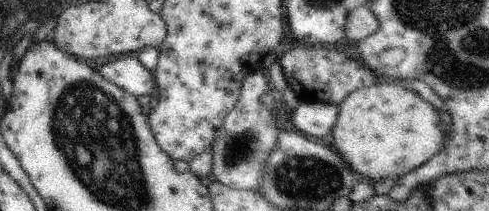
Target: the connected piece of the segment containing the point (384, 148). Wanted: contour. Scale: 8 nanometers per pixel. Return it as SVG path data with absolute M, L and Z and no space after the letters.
M382 80L381 83L356 89L338 107L340 110L330 131L333 135L331 147L340 153L343 161L360 180L371 181L371 183L387 177L398 179L421 167L441 149L447 134L434 105L426 102L407 85L398 81Z

